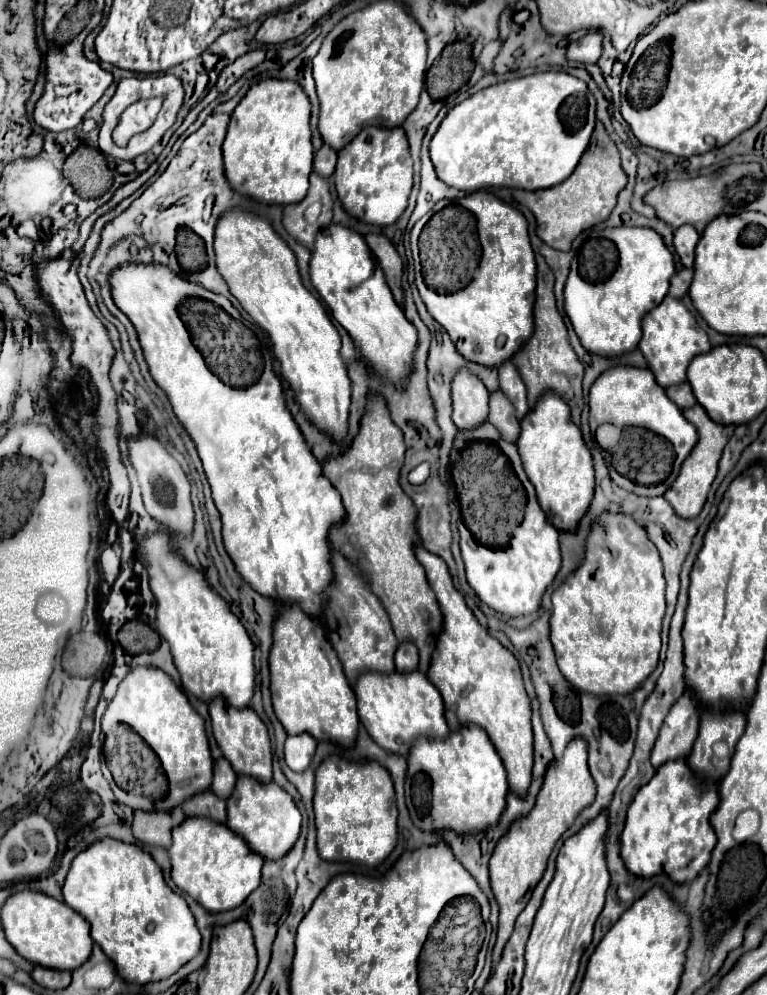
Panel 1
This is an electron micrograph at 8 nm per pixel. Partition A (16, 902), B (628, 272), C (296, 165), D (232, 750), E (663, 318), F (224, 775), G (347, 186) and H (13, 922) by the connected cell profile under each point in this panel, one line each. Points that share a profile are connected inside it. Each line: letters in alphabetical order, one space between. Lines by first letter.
A H
B
C
D
E
F
G

